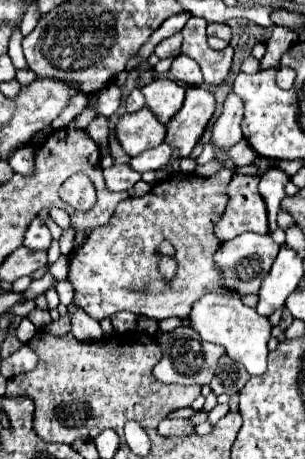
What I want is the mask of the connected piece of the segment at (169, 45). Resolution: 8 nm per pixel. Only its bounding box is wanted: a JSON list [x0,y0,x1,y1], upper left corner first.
[156,34,182,58]

